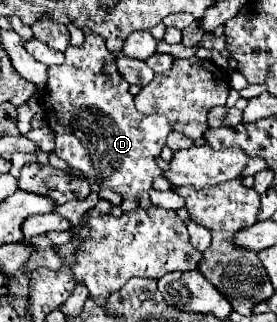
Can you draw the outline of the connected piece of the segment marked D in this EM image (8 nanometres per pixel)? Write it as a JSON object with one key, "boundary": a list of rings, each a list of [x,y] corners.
{"boundary":[[[84,28],[84,42],[80,46],[68,46],[64,50],[64,64],[50,66],[48,68],[48,82],[46,82],[46,96],[44,96],[44,110],[48,116],[50,128],[56,132],[56,148],[54,154],[64,160],[76,174],[86,176],[90,180],[96,180],[114,192],[124,194],[126,192],[150,192],[156,178],[162,176],[162,170],[158,166],[160,150],[166,146],[166,138],[172,132],[168,120],[164,116],[146,116],[140,114],[134,106],[134,96],[128,92],[130,84],[124,80],[124,76],[118,72],[116,66],[116,54],[108,52],[106,40],[92,32],[90,28]]]}

